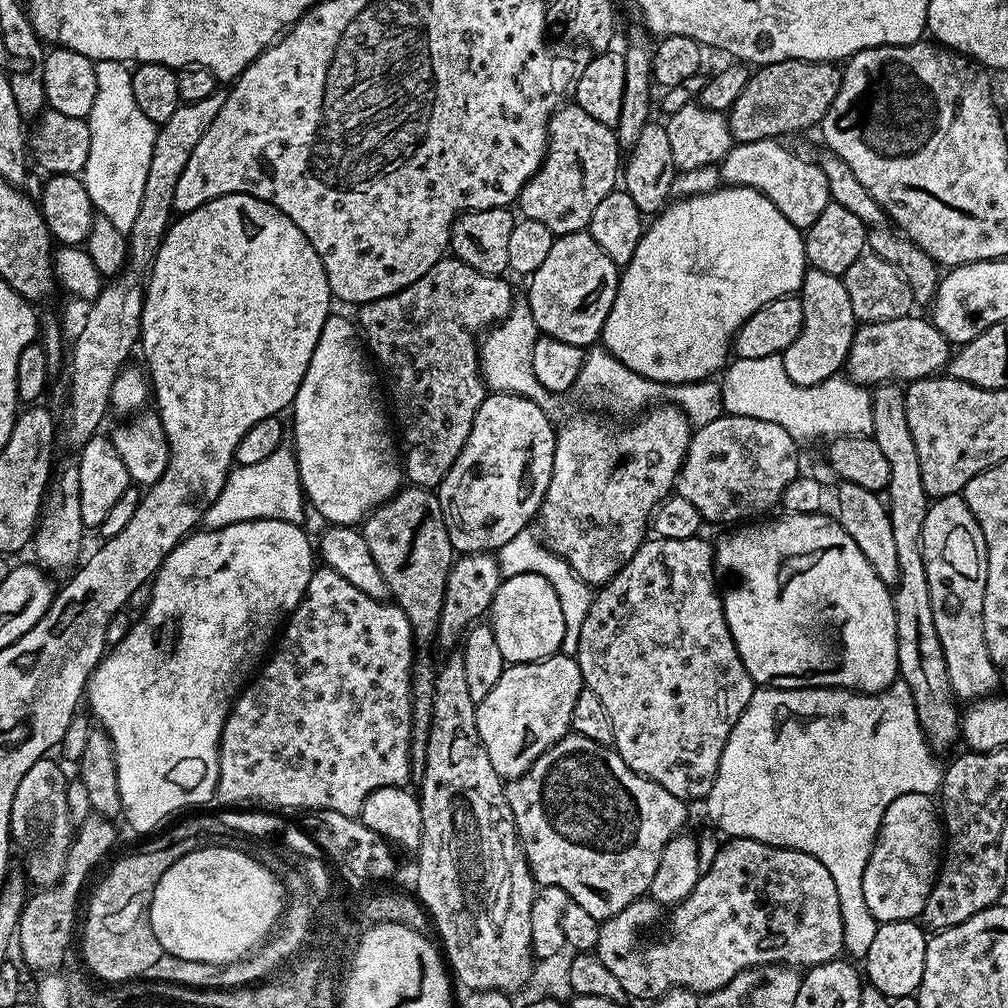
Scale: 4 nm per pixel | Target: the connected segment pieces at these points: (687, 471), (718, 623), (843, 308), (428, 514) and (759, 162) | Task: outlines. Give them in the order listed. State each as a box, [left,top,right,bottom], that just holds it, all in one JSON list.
[[675,416,801,525],[575,535,754,802],[782,267,858,388],[362,487,454,643],[718,139,829,218]]

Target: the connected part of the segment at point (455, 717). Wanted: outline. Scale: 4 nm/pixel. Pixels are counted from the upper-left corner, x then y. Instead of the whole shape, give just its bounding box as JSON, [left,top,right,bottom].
[415,650,538,994]

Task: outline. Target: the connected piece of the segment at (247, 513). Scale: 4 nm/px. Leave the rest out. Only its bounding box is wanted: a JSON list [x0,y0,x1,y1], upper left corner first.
[202,446,306,529]

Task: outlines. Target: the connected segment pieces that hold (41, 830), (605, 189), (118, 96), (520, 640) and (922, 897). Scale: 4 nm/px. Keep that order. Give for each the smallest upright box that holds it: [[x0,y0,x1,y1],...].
[[12,759,74,886],[519,102,622,236],[82,60,157,233],[490,572,566,664],[862,794,942,924]]

